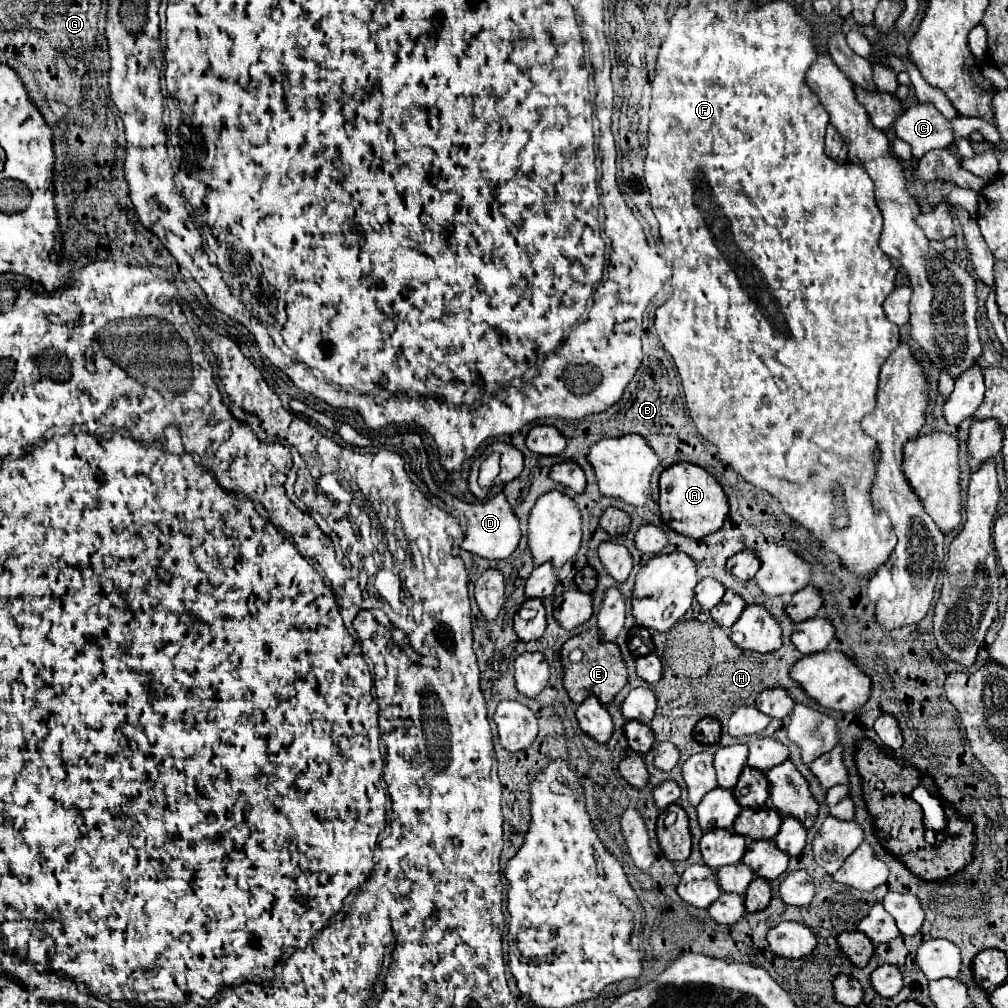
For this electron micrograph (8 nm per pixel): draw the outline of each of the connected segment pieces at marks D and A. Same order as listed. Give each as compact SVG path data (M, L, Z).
M496 493L492 499L485 503L468 505L462 501L456 501L456 507L452 513L458 519L464 519L464 539L460 543L462 551L468 551L472 555L490 559L490 561L500 561L510 557L520 541L520 525L516 515L510 511L510 505L506 503L506 497L502 493Z
M684 461L674 463L662 471L658 485L660 485L658 499L660 519L676 533L692 539L702 539L710 533L716 533L722 527L728 515L728 497L724 495L718 481L702 467Z

